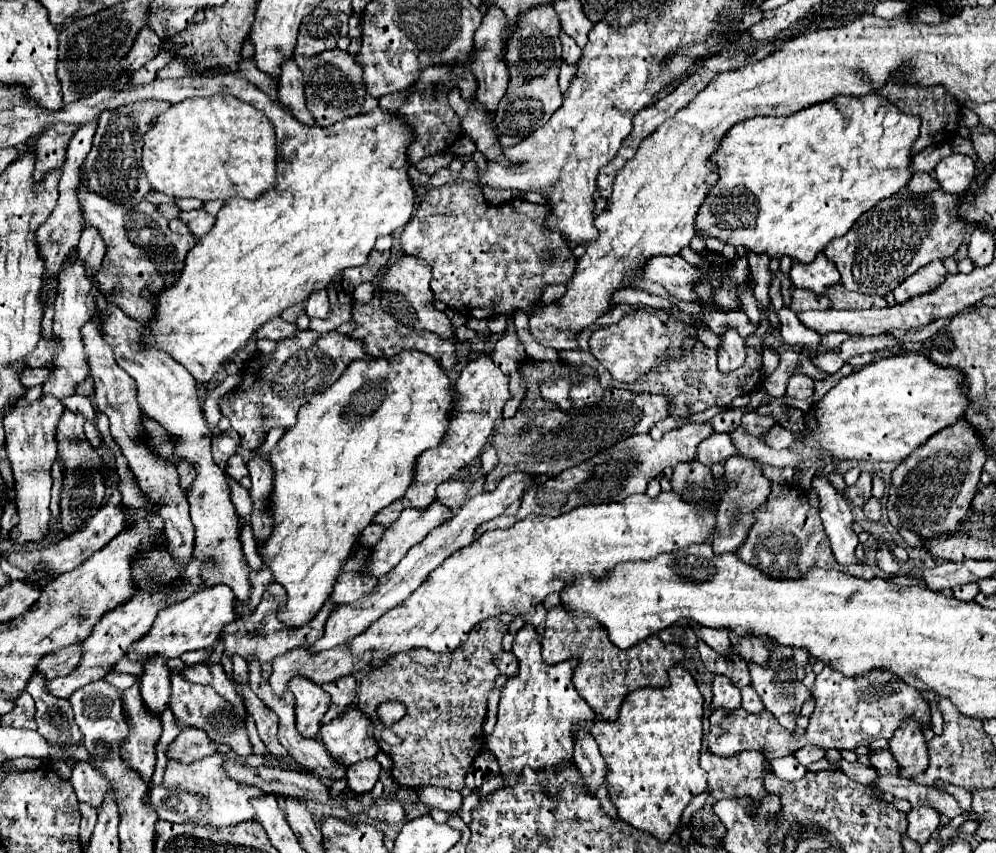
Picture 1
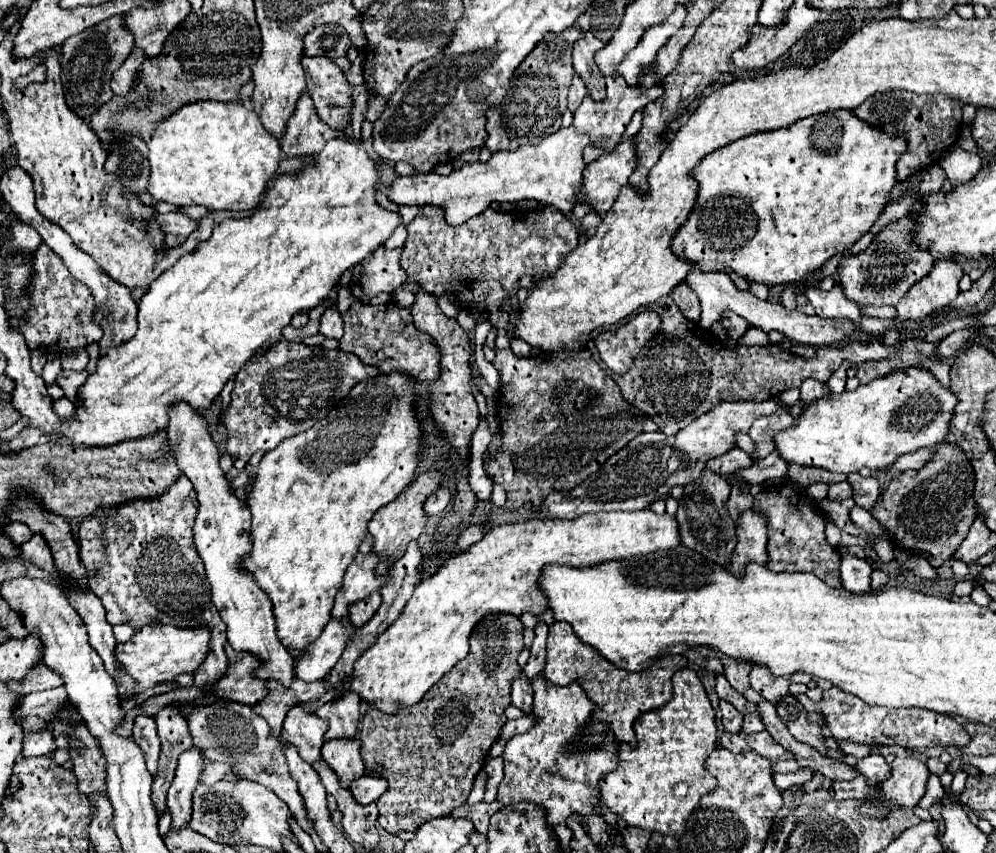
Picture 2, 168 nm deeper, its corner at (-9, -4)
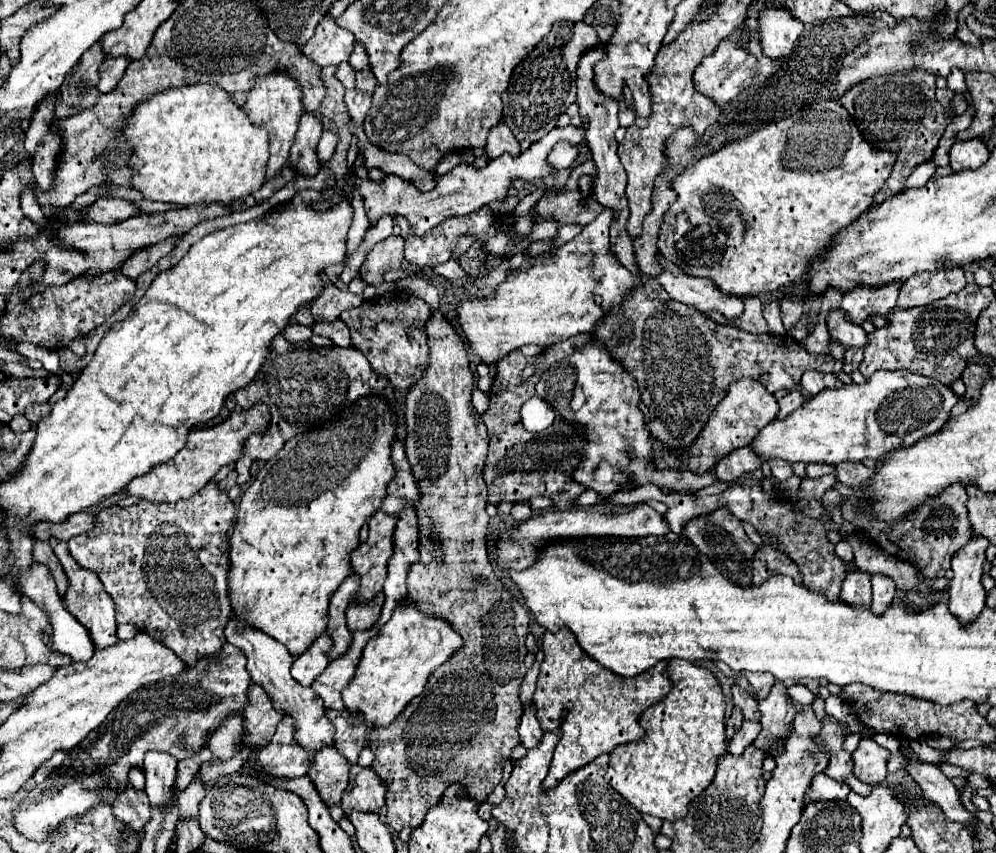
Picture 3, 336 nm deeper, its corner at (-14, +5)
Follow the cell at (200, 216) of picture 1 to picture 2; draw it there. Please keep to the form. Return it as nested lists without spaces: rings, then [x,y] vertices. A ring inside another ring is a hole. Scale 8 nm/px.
[[[172,212],[172,214],[158,214],[158,222],[166,234],[182,234],[190,236],[198,230],[198,222],[192,220],[188,214]]]

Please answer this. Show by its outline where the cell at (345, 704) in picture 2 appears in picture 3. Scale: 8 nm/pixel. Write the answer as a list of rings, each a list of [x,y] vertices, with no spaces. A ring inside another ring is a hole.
[[[325,711],[327,717],[333,721],[337,733],[335,733],[335,747],[339,753],[349,761],[349,765],[357,765],[359,753],[367,747],[367,727],[363,721],[349,725],[349,713],[345,711]]]

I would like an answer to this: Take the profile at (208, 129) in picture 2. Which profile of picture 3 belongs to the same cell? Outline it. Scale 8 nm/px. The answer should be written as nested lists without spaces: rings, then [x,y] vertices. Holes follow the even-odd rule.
[[[191,85],[167,89],[163,93],[151,95],[147,101],[135,105],[133,115],[121,127],[121,137],[117,137],[117,151],[121,149],[123,137],[131,147],[133,157],[133,179],[131,187],[137,189],[149,201],[173,203],[177,207],[189,207],[199,203],[233,203],[245,195],[261,189],[265,179],[265,167],[269,157],[269,137],[267,131],[249,121],[243,109],[237,109],[231,95],[215,85]]]

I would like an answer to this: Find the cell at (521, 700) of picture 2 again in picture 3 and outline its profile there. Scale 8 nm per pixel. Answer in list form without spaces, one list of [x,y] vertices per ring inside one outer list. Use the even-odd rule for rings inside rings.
[[[535,705],[527,707],[523,711],[523,717],[521,717],[521,725],[519,725],[519,735],[521,735],[521,745],[525,749],[533,749],[535,745],[539,745],[541,737],[543,737],[543,731],[539,727],[539,721],[535,717]]]

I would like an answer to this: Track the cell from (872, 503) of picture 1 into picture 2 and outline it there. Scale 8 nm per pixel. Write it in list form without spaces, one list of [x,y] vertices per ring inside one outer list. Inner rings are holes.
[[[848,474],[848,482],[854,488],[854,502],[860,508],[870,510],[870,506],[874,506],[874,502],[878,502],[880,486],[878,486],[876,478],[862,478],[860,474]]]

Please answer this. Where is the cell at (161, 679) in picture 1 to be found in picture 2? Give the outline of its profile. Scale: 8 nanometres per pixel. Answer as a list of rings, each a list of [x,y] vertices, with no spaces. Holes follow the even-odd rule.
[[[168,704],[156,714],[156,726],[162,742],[162,754],[158,760],[158,774],[154,776],[152,796],[158,812],[162,814],[166,808],[166,792],[174,778],[178,756],[192,746],[192,738],[188,734],[186,718],[182,716],[182,708],[176,704]]]

